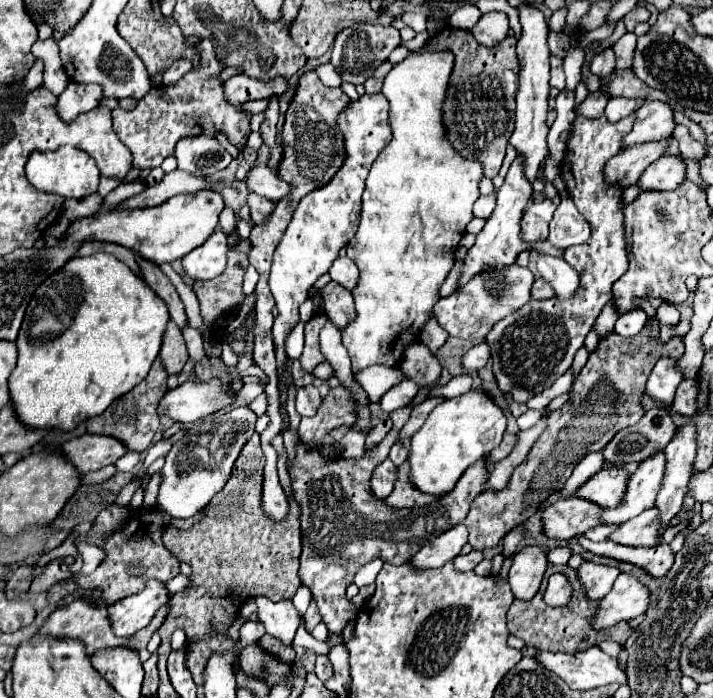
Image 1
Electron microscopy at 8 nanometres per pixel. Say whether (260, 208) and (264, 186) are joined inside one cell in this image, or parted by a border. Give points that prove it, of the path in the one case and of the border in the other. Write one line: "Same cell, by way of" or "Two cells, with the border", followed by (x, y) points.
Two cells, with the border (250, 192), (255, 193), (260, 197), (269, 199), (271, 202), (274, 202), (276, 204)

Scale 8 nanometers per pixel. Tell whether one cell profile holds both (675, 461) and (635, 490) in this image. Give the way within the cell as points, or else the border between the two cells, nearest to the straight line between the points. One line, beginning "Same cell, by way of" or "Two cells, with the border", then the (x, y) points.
Two cells, with the border (655, 507), (655, 496), (658, 496), (658, 491), (665, 473), (665, 455), (663, 452)

